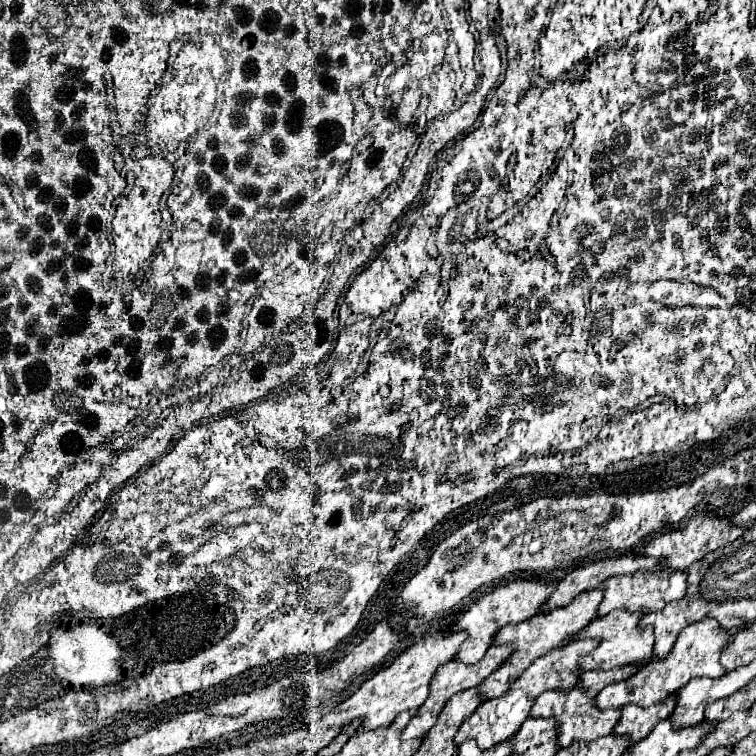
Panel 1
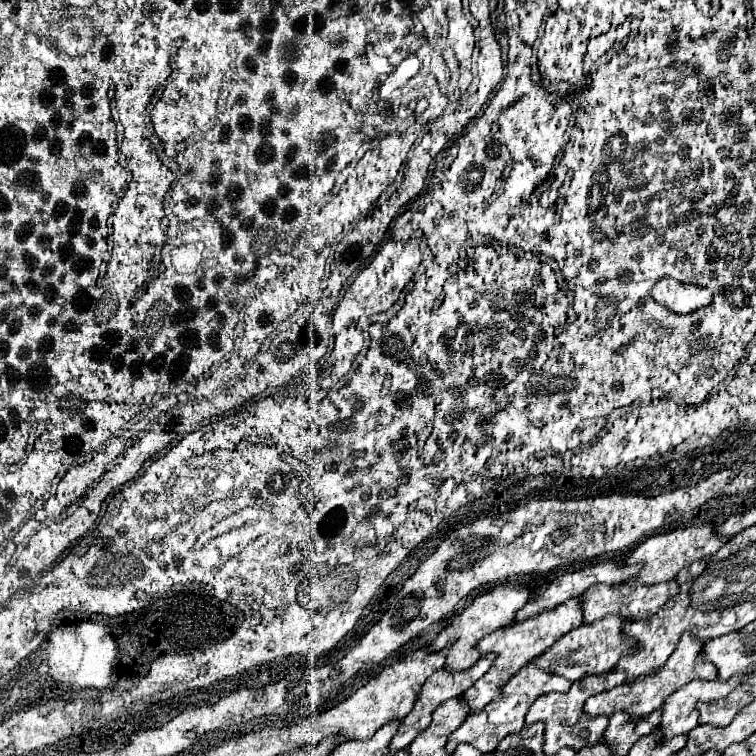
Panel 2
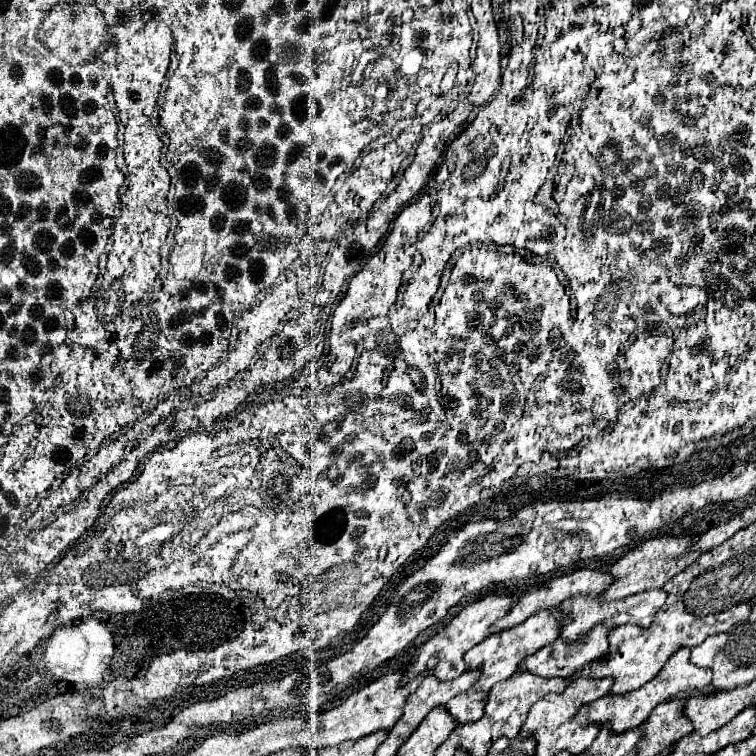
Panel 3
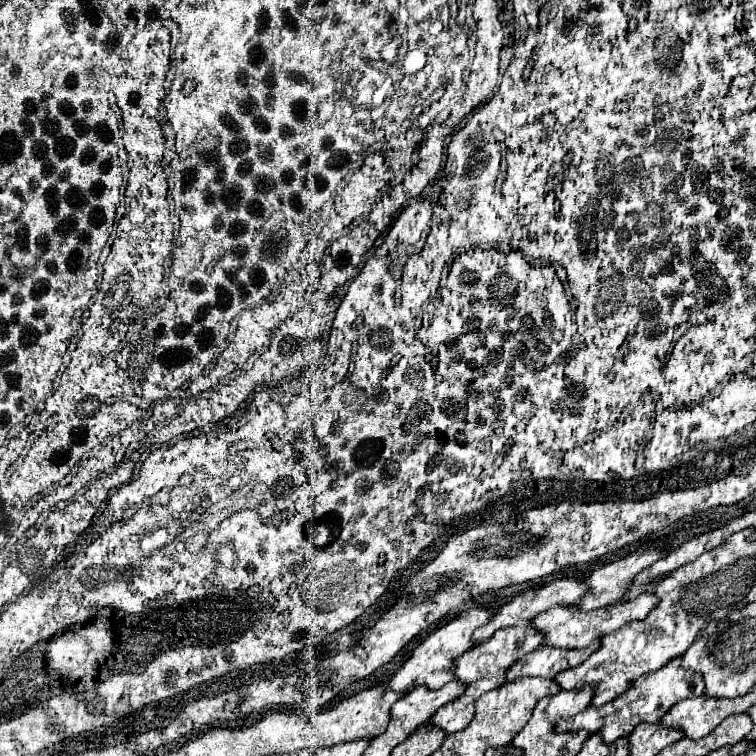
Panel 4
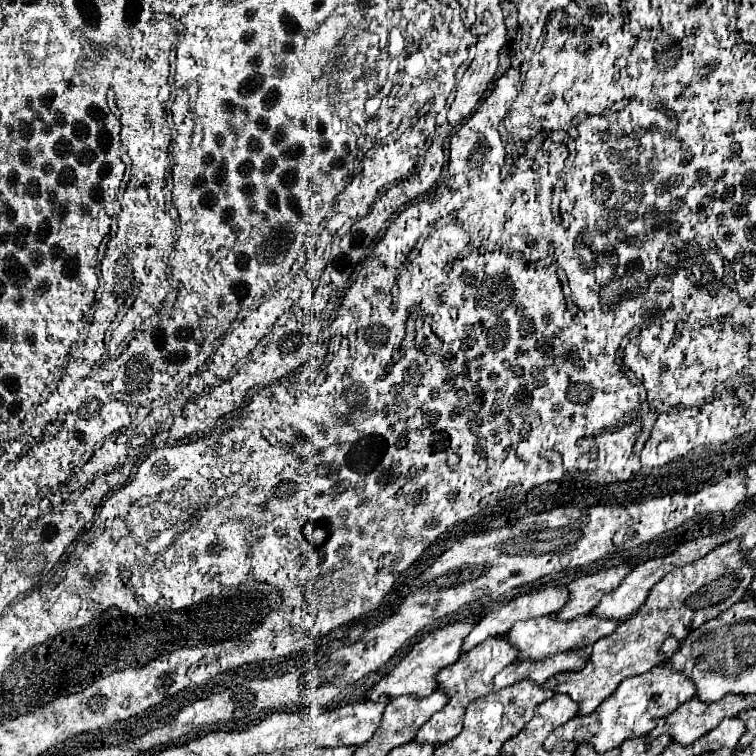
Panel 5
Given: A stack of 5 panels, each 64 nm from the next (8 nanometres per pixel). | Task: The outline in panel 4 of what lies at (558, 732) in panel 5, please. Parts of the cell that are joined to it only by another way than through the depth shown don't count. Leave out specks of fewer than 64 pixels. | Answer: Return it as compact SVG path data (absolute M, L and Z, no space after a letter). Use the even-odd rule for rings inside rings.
M674 658L666 666L662 666L660 670L656 670L648 676L640 676L640 678L632 680L628 690L622 692L620 696L616 696L616 700L610 700L608 704L604 704L604 709L602 706L598 708L589 706L586 710L578 713L573 717L573 726L576 731L569 732L596 731L592 734L600 734L604 744L610 746L618 738L632 734L632 730L640 724L656 724L656 720L660 718L658 708L662 708L662 716L664 716L676 702L680 702L684 698L702 696L702 690L704 690L704 682L700 680L700 676L694 676L694 672L688 672L688 670L680 668L680 658Z

